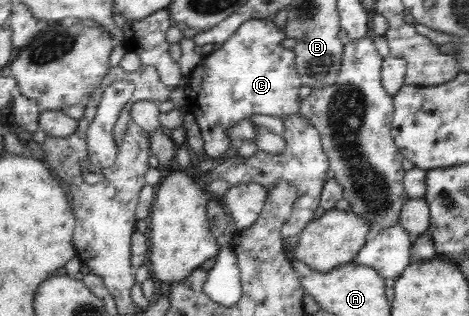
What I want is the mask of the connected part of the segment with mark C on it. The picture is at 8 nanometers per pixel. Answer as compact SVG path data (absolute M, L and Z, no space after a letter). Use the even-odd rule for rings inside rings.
M273 18L251 19L243 23L238 31L231 34L220 51L214 51L203 57L193 69L183 88L183 109L195 117L195 123L201 130L205 153L209 157L219 158L236 153L231 140L227 139L228 130L237 123L250 119L255 115L271 115L283 120L288 116L300 114L301 97L299 89L302 83L296 66L296 54L291 49L285 49L282 41L287 34L277 27Z

